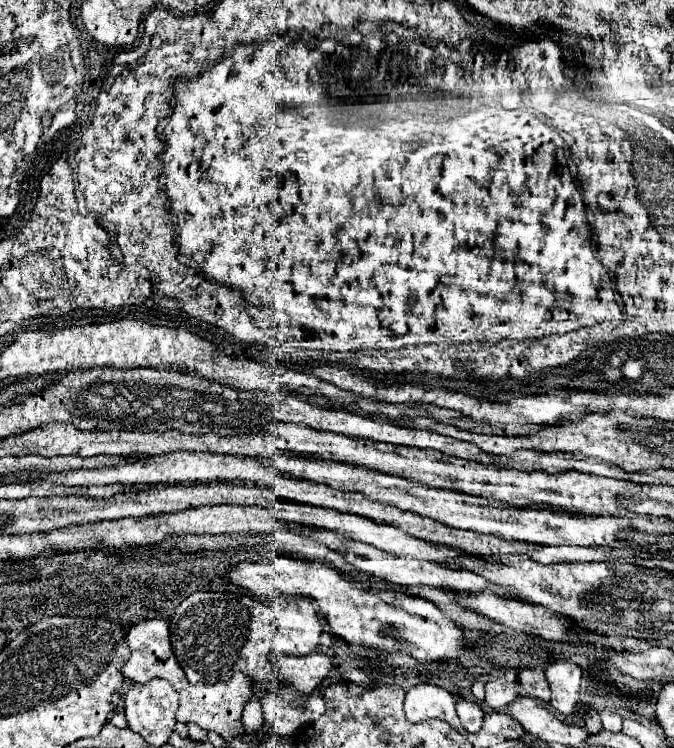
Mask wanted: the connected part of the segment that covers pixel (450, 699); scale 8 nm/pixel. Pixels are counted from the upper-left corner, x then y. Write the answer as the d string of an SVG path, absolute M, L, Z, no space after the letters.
M418 684L406 692L404 712L410 722L422 722L430 718L444 718L452 724L458 732L464 732L456 710L454 710L454 696L438 686L432 684Z

